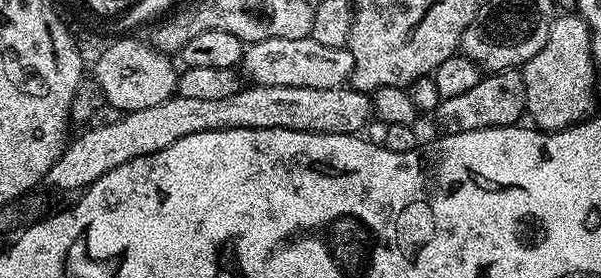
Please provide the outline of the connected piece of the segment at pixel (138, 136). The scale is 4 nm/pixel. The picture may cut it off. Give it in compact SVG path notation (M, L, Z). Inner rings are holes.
M251 84L241 86L237 94L229 94L229 98L220 99L185 98L176 94L161 102L161 106L124 114L121 122L113 126L88 127L80 131L83 133L76 140L74 137L63 149L61 158L53 162L46 183L63 192L78 193L97 178L109 174L109 170L165 150L189 134L226 128L276 128L354 136L364 131L362 128L372 116L370 95L350 86L318 88Z

